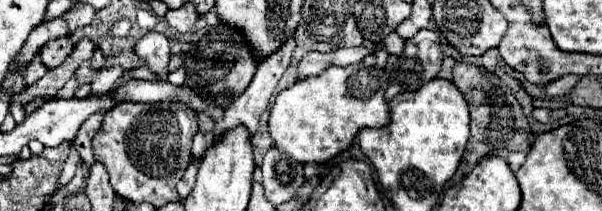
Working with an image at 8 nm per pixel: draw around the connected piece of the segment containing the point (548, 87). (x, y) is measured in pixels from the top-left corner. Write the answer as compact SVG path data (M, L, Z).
M567 74L567 76L561 76L561 78L557 78L557 80L553 80L553 82L549 82L549 84L545 84L545 94L549 96L549 98L557 98L557 96L565 96L575 84L577 84L577 76L573 76L573 74Z

